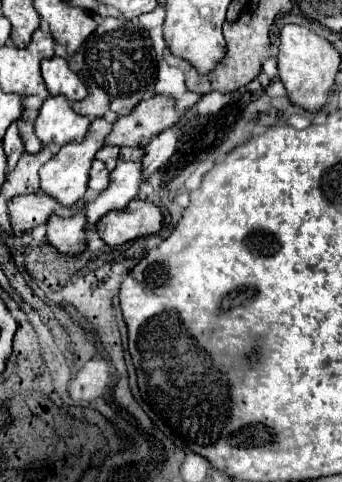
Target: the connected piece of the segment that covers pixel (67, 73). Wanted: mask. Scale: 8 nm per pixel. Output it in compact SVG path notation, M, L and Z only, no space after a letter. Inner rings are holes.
M49 58L41 60L41 74L47 84L47 90L51 96L63 94L63 90L73 90L73 100L83 100L87 96L85 84L79 80L79 76L69 68L65 58Z

